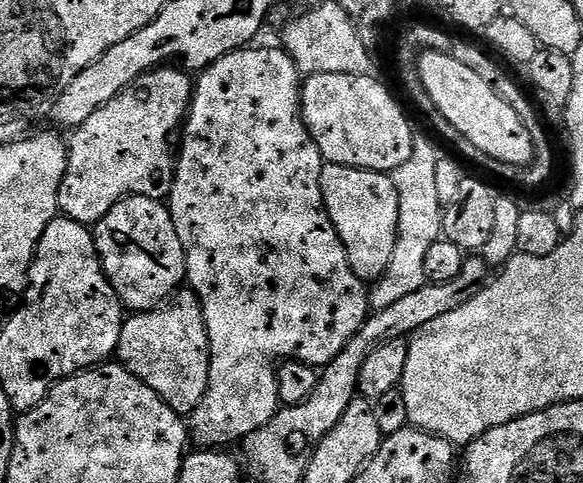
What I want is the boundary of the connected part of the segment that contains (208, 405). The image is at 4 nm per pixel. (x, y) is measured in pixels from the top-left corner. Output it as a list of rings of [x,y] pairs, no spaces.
[[[249,46],[240,48],[237,52],[226,54],[221,60],[215,60],[208,68],[203,69],[199,73],[198,79],[194,84],[194,91],[192,93],[192,102],[188,106],[188,114],[182,125],[182,133],[184,137],[181,138],[180,144],[178,140],[178,155],[174,160],[174,175],[172,177],[172,193],[168,195],[166,201],[168,212],[172,215],[174,222],[174,230],[178,230],[178,238],[184,247],[184,254],[186,257],[186,284],[196,293],[196,297],[200,300],[200,305],[204,311],[204,321],[208,327],[208,349],[210,350],[210,374],[208,375],[208,385],[206,386],[206,394],[202,398],[202,402],[198,402],[196,409],[192,411],[190,417],[190,440],[193,445],[199,446],[204,450],[220,450],[225,446],[224,444],[232,444],[235,442],[243,442],[250,434],[254,434],[254,430],[258,430],[262,426],[266,426],[276,416],[278,409],[281,407],[280,395],[278,394],[278,382],[276,381],[277,365],[272,364],[272,356],[268,352],[288,352],[284,354],[304,354],[300,352],[321,352],[324,355],[325,361],[333,360],[337,354],[344,349],[347,344],[354,339],[358,334],[358,330],[366,323],[370,315],[370,307],[368,308],[368,292],[365,281],[360,280],[354,274],[354,270],[350,270],[350,262],[346,250],[342,246],[342,238],[338,238],[338,230],[334,230],[334,222],[330,222],[330,214],[324,205],[322,198],[322,190],[320,189],[320,179],[322,178],[322,170],[326,163],[324,156],[318,150],[318,146],[314,142],[314,138],[308,133],[308,127],[304,124],[304,117],[300,114],[300,89],[302,87],[302,72],[296,69],[296,64],[283,52],[285,49],[280,48],[256,48],[257,46]]]

